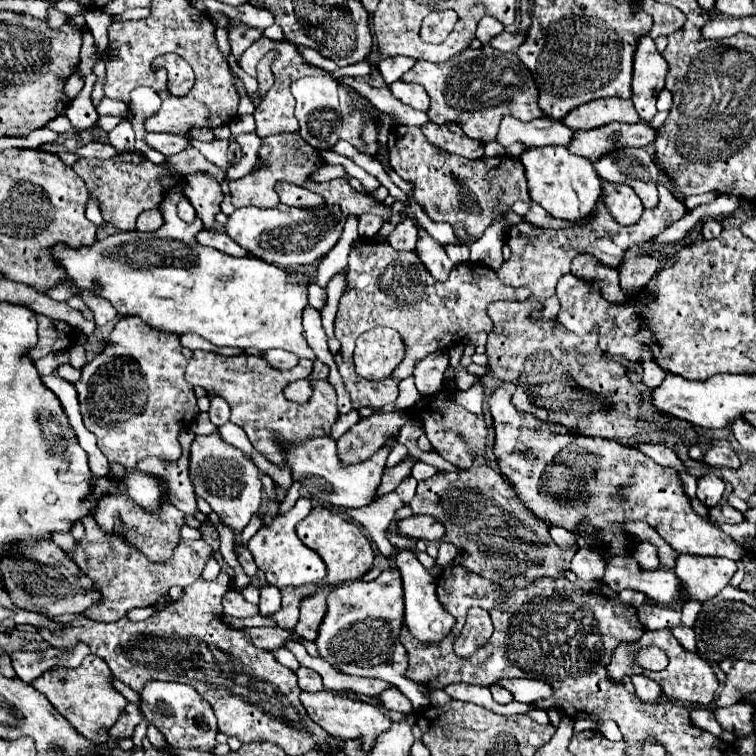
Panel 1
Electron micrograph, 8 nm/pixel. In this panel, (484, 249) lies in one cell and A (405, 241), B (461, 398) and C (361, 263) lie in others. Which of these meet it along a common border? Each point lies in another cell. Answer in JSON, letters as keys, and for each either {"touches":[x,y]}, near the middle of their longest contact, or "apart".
{"A":"apart","B":"apart","C":{"touches":[483,265]}}

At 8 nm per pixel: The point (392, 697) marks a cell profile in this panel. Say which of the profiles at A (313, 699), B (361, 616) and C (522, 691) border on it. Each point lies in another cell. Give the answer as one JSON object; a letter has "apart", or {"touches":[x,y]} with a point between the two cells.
{"A":{"touches":[381,707]},"B":{"touches":[405,696]},"C":"apart"}

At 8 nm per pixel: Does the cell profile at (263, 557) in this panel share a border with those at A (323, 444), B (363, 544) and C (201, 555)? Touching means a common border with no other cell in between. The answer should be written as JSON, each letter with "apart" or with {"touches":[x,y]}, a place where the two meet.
{"A":{"touches":[308,497]},"B":{"touches":[311,548]},"C":"apart"}

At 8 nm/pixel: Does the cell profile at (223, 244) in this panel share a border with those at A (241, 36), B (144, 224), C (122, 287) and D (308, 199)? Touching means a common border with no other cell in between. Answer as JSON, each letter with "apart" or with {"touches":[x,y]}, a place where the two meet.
{"A":"apart","B":"apart","C":{"touches":[216,249]},"D":"apart"}

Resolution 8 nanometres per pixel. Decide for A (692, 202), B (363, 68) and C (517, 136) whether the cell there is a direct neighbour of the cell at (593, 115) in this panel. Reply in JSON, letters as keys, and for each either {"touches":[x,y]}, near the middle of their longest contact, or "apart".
{"A":"apart","B":"apart","C":{"touches":[568,126]}}

